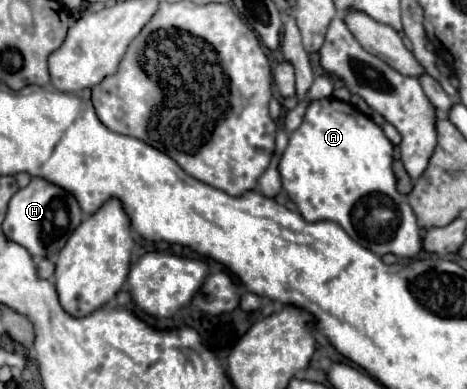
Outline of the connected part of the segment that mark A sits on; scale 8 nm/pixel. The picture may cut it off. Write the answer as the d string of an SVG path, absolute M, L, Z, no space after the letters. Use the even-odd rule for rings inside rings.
M329 96L329 98L309 102L303 124L289 136L289 146L279 162L279 174L281 174L283 190L287 192L289 200L295 202L295 206L299 208L305 220L309 222L331 220L339 224L357 244L375 252L377 256L383 256L387 252L395 256L417 256L423 250L423 232L407 198L397 192L391 164L393 164L393 144L385 136L381 126L375 124L367 114L355 110L353 104ZM385 198L391 200L389 204L397 212L397 220L387 230L379 230L377 226L371 224L371 216L369 216L371 206L367 204L369 200L381 202Z

